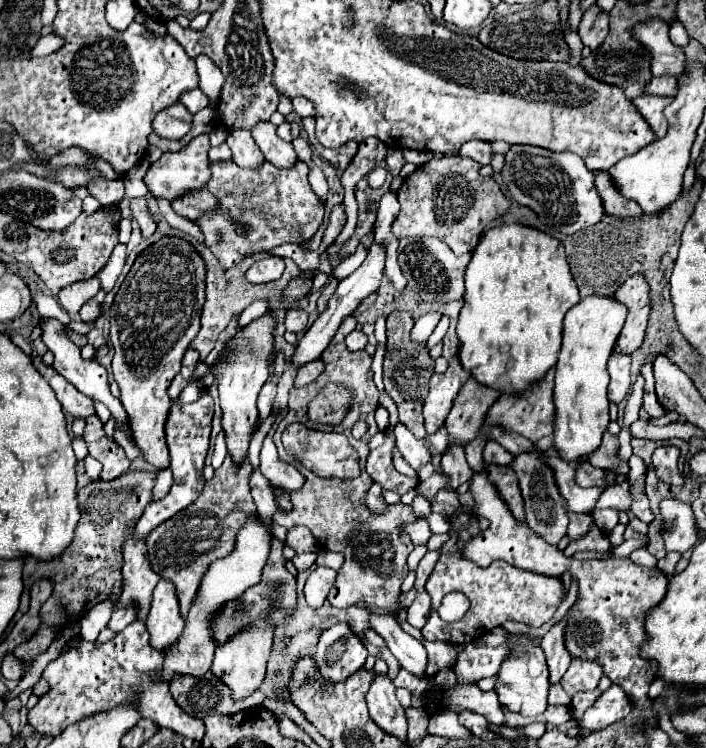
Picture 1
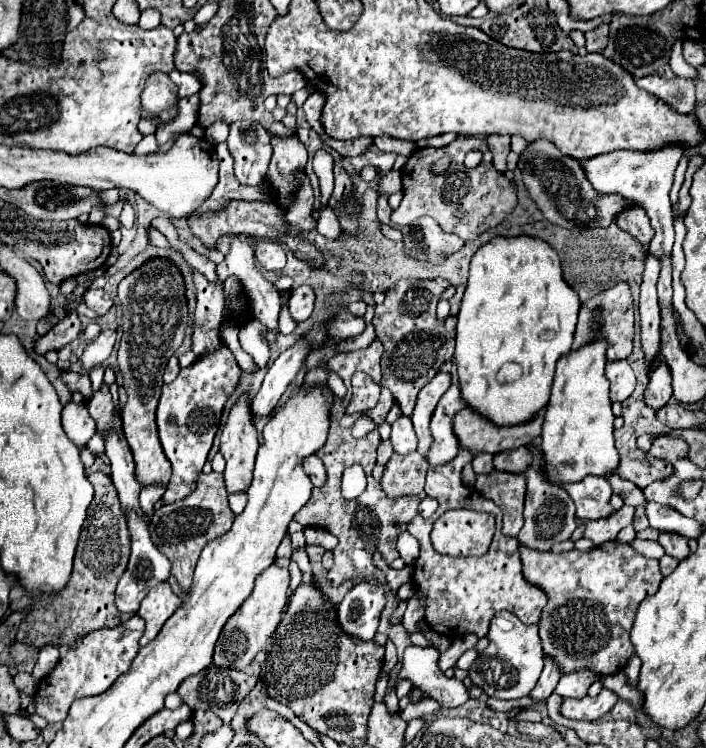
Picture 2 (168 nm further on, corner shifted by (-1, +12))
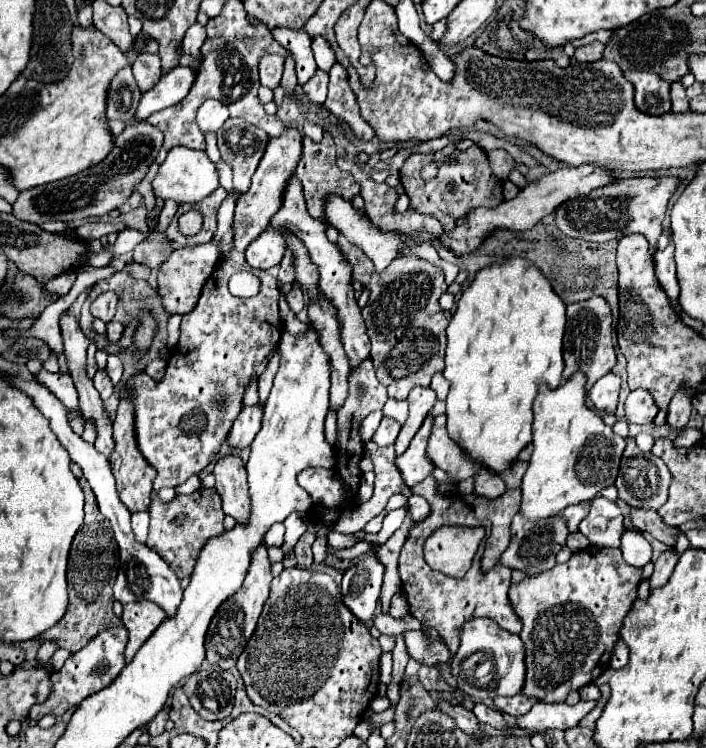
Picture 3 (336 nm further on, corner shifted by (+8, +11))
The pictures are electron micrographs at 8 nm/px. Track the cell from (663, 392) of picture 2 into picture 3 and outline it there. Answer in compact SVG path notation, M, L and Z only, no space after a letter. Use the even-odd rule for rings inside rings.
M641 389L631 391L629 397L625 399L625 417L629 423L637 423L637 425L653 423L657 411L659 409L657 405L653 405L653 399L649 397L649 393Z

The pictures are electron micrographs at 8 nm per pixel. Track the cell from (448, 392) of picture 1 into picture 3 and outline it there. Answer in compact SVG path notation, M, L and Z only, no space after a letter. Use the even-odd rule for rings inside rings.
M417 387L417 389L413 389L409 393L407 401L409 401L409 417L407 417L405 425L401 427L401 433L399 433L397 441L395 441L395 453L397 455L401 455L409 447L411 439L415 437L415 433L423 425L425 417L429 415L431 407L435 405L437 397L435 397L433 389L421 389L421 387Z

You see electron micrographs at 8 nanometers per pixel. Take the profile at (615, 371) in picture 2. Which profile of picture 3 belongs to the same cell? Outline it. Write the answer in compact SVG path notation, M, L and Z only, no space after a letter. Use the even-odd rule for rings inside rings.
M607 373L593 385L593 389L587 395L593 401L595 409L605 413L615 413L619 389L621 389L621 379L615 373Z

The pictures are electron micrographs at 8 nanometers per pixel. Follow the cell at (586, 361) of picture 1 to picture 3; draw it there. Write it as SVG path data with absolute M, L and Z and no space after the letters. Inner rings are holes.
M575 373L555 391L541 389L533 405L533 455L523 477L523 501L519 513L527 521L559 515L565 507L591 501L601 489L615 483L625 439L615 435L603 419L585 407L585 377Z

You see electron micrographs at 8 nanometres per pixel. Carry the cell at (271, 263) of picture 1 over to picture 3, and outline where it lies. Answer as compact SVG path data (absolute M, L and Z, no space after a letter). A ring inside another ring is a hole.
M271 227L261 233L261 237L257 237L257 241L253 241L253 245L249 245L247 249L247 263L253 269L271 269L275 265L281 263L283 251L285 251L285 239L281 237L279 231L273 231Z

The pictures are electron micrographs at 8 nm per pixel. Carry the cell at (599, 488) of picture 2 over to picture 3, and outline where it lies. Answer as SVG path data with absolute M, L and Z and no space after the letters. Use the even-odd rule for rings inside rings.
M599 495L591 501L589 515L581 521L579 531L589 539L591 545L619 547L619 539L627 527L617 503Z

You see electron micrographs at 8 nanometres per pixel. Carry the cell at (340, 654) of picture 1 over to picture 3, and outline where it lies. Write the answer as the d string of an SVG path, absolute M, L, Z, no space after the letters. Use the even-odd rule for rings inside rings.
M371 555L355 561L343 575L343 601L345 605L349 605L351 613L355 613L355 617L361 621L373 617L383 583L383 571L385 567L381 565L381 561Z

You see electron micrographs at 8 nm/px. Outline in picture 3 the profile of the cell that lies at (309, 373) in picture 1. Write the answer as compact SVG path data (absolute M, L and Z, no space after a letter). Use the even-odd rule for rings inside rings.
M293 177L293 181L289 181L289 189L285 191L285 201L283 201L281 209L273 215L271 227L273 227L273 229L279 229L279 231L293 233L293 235L295 235L297 239L301 239L303 245L307 247L309 257L311 257L311 263L317 265L317 271L319 271L319 283L317 283L319 295L325 297L327 301L331 301L331 305L336 308L341 324L341 340L346 355L349 358L349 365L351 365L351 369L357 369L357 367L361 365L361 361L369 359L371 343L369 343L369 337L367 337L367 333L365 333L365 323L363 323L361 309L357 304L356 298L353 297L351 267L349 267L349 263L343 259L343 255L341 255L341 251L337 249L337 245L333 245L333 243L327 239L327 235L325 235L327 225L325 225L323 221L319 221L319 219L313 219L313 217L307 213L305 199L303 199L303 189L301 189L301 183L297 181L297 177Z

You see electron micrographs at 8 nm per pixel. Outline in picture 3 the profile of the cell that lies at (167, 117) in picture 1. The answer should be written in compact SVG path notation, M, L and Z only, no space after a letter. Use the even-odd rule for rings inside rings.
M143 51L137 55L135 63L133 63L133 75L137 79L139 89L145 93L149 91L161 77L161 59L155 53Z

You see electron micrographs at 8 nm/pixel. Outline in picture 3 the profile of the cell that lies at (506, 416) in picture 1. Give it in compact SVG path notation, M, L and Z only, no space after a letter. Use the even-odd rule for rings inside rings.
M437 415L433 421L433 429L429 435L429 443L427 443L427 459L443 469L449 477L451 483L459 483L467 477L471 477L473 473L477 473L477 469L481 467L479 463L473 463L469 457L465 457L465 453L459 449L459 445L455 445L455 441L451 441L451 437L447 437L447 429L445 429L445 415Z

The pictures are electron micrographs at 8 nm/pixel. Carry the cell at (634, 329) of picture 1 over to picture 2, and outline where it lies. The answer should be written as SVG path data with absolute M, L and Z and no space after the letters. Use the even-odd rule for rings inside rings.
M618 282L614 288L600 292L598 296L582 304L572 348L580 348L582 344L586 344L586 340L598 340L600 336L608 340L608 350L606 350L608 360L620 360L630 356L632 344L634 344L632 342L634 340L634 302L632 302L632 290L626 282Z

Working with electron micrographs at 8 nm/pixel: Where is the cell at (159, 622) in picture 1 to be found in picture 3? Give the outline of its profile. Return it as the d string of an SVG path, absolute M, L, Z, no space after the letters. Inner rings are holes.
M137 601L137 603L125 605L121 621L129 631L129 643L127 643L127 649L125 649L125 661L131 663L135 653L139 651L139 647L165 621L165 613L161 613L161 609L157 609L157 605L153 605L151 601Z

